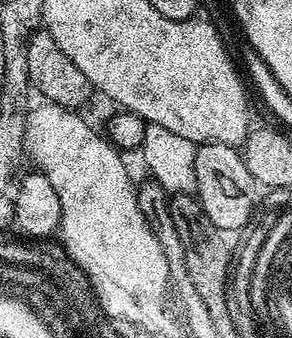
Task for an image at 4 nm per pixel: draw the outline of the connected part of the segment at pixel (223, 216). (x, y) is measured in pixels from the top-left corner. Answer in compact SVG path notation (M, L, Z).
M204 142L195 148L195 189L205 216L225 232L239 230L251 218L255 210L257 183L245 164L242 153L236 147L220 142Z

